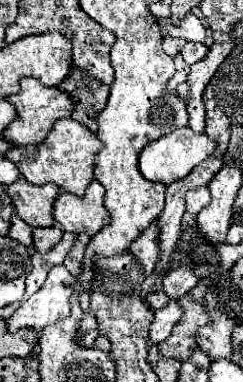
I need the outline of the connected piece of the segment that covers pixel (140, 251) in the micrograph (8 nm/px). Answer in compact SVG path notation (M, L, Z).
M151 222L151 226L147 226L147 230L143 230L143 234L139 234L139 238L135 238L135 242L131 242L129 252L145 268L147 276L155 270L155 264L157 264L159 252L161 252L157 222Z

